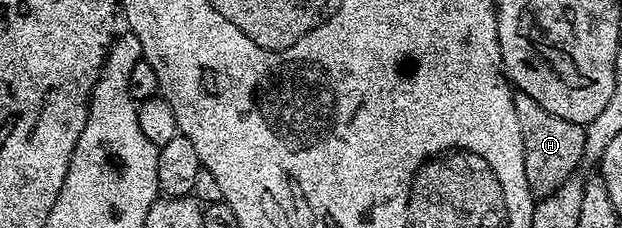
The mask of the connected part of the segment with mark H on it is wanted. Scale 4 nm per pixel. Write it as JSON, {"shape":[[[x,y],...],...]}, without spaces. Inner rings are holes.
{"shape":[[[514,92],[515,115],[519,115],[519,131],[523,131],[523,147],[525,148],[525,166],[527,167],[527,183],[534,198],[550,197],[565,180],[578,172],[577,164],[582,164],[585,156],[585,126],[576,125],[567,119],[559,119],[559,115],[551,115],[551,111],[539,107],[535,99],[526,93]]]}

